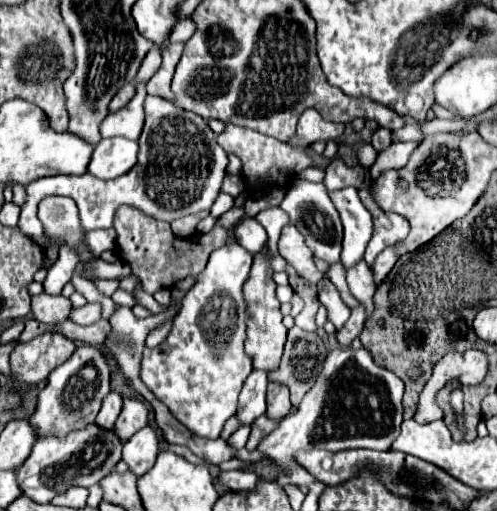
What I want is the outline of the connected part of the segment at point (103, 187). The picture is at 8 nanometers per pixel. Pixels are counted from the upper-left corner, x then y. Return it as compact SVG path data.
M146 97L144 103L146 125L140 135L138 163L124 175L102 181L90 173L84 175L52 175L40 177L26 185L26 201L20 205L18 227L38 245L48 249L60 249L60 241L46 235L40 219L36 217L38 203L48 195L72 197L80 211L80 223L84 231L110 229L116 209L130 205L146 213L148 217L172 223L190 213L208 211L220 193L222 177L226 173L226 151L216 143L216 135L210 131L206 119L184 111L182 107L162 97Z

